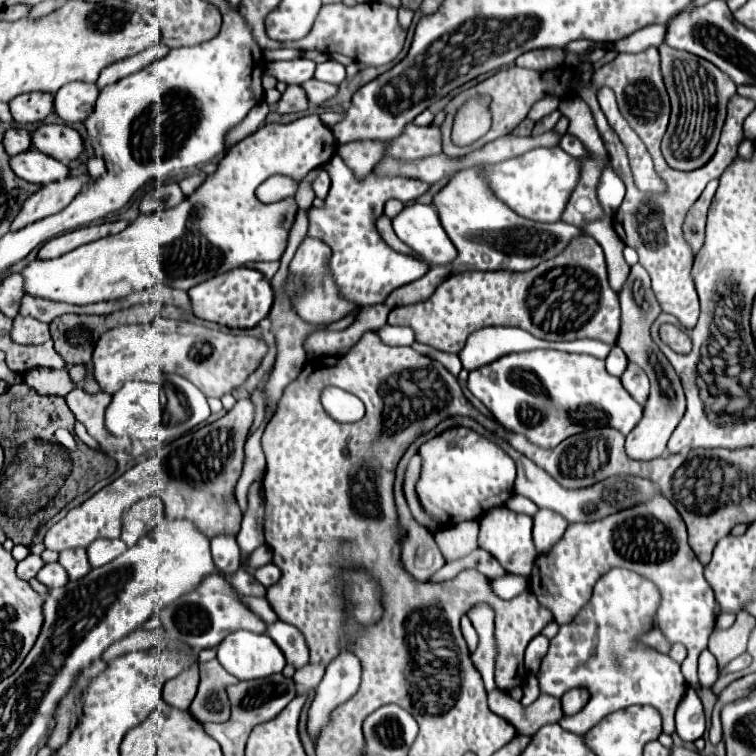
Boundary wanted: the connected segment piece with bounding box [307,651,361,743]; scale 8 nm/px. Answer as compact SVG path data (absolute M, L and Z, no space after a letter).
M341 651L341 655L327 667L325 677L315 691L315 699L307 713L307 733L313 739L313 743L317 741L321 729L327 727L327 723L331 721L333 709L351 699L357 693L359 683L361 683L359 659L349 651Z

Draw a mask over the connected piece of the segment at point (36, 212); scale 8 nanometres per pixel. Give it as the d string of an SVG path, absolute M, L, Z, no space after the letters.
M89 175L79 177L65 177L61 181L53 181L43 185L39 191L29 195L27 203L23 203L19 215L15 217L11 231L19 231L29 223L35 223L47 215L55 215L65 209L73 197L91 181Z

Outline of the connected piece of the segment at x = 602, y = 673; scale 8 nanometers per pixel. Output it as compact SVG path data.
M611 569L607 575L603 575L593 589L593 597L589 599L589 603L577 613L577 617L559 627L557 637L551 639L547 657L543 657L541 669L539 669L539 687L541 693L551 695L551 697L561 697L563 693L571 691L571 689L587 689L589 691L589 703L571 717L563 717L559 721L559 725L567 731L573 731L577 735L587 733L591 727L595 727L605 715L625 709L629 705L651 705L655 707L665 723L665 731L671 735L675 731L675 709L683 697L683 693L687 691L687 683L681 675L679 663L673 661L669 655L663 655L651 647L647 647L645 643L639 641L641 635L649 633L653 627L651 623L655 621L655 613L659 609L659 589L655 587L655 583L651 583L649 579L643 579L641 575L627 571L627 569Z

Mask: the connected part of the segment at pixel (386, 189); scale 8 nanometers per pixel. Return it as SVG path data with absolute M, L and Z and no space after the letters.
M333 155L331 161L325 163L325 169L331 179L329 197L325 199L323 209L309 209L307 235L321 239L331 247L331 273L343 297L355 301L359 307L383 303L393 289L421 279L429 271L429 265L411 255L393 251L379 235L376 221L383 214L387 199L395 197L403 203L415 201L429 189L429 185L415 179L387 179L375 173L365 181L357 181L339 155Z

